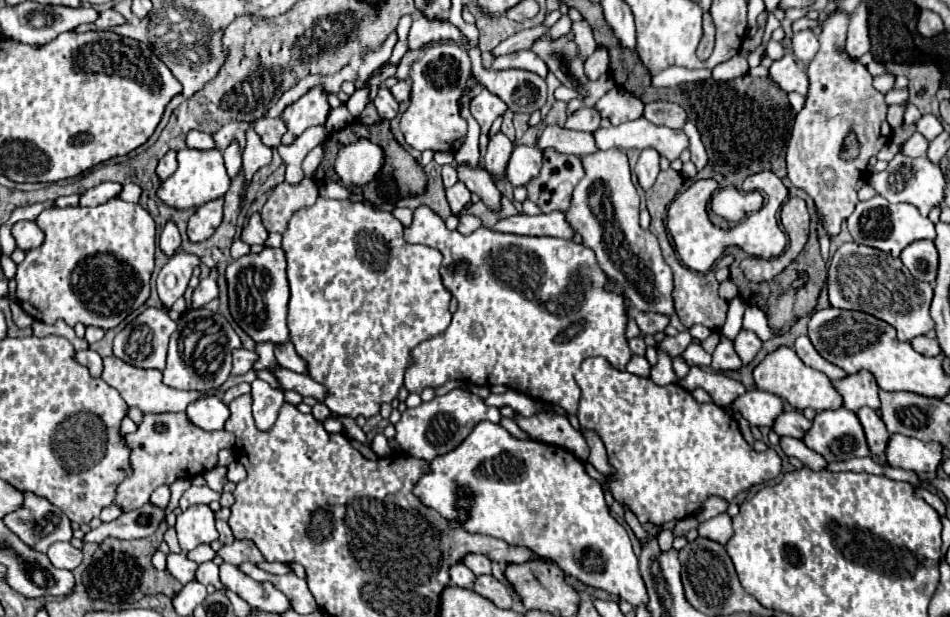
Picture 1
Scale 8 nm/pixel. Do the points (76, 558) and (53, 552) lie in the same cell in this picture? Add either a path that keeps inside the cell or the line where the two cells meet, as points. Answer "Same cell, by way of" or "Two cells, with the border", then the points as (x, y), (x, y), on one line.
Same cell, by way of (65, 557)

